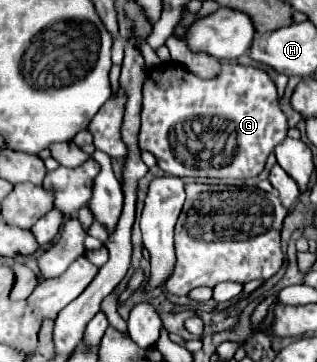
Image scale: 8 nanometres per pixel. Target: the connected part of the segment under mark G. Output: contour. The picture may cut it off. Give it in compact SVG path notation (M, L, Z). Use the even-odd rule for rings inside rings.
M167 61L149 71L143 81L137 145L153 153L157 165L169 175L218 180L255 177L273 147L287 137L287 129L277 87L263 69L223 63L213 79L203 79Z

